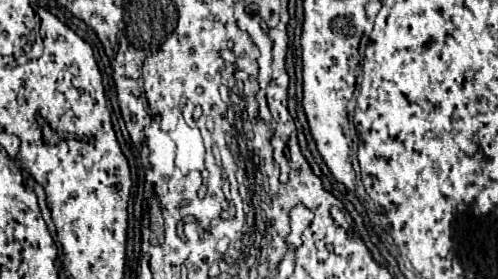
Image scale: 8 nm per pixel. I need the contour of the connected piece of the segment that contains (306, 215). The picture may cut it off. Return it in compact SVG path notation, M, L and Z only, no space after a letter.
M295 206L290 211L291 232L287 237L287 243L293 244L301 238L303 231L311 224L314 218L312 211L304 206Z

